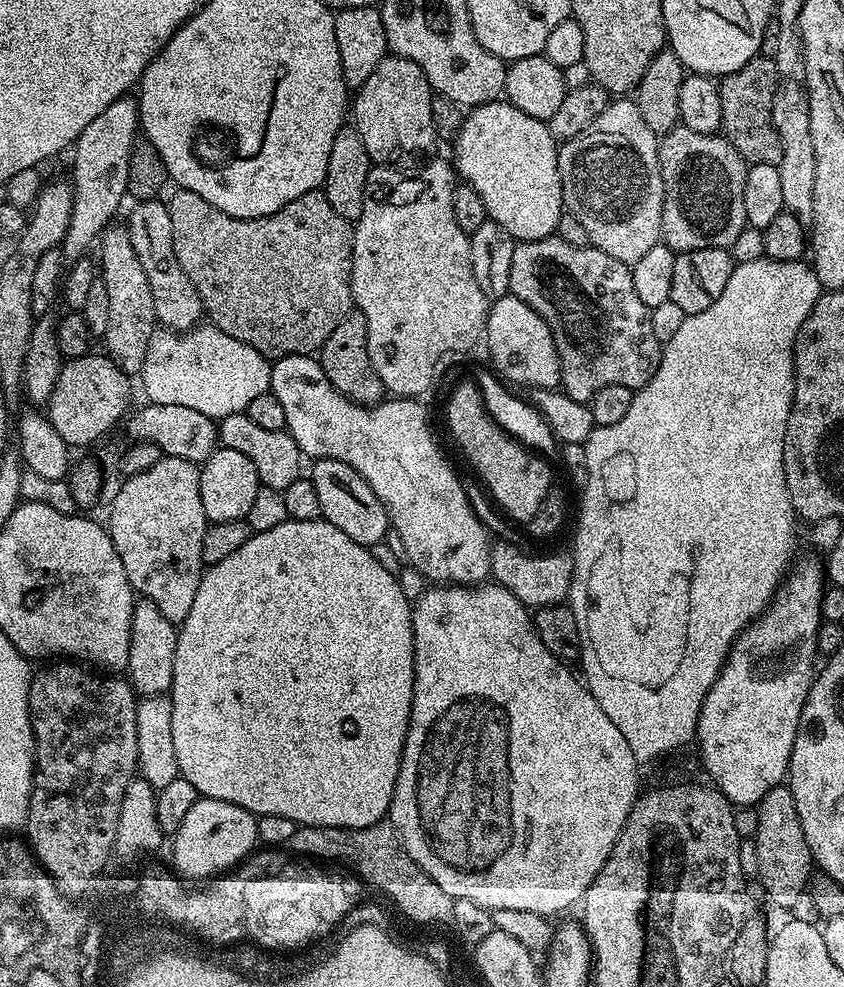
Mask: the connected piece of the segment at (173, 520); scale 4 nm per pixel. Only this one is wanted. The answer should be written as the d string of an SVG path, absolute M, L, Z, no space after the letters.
M161 455L150 470L129 476L123 483L108 508L106 519L114 550L118 550L118 558L122 558L122 567L126 569L126 578L133 593L154 602L170 623L179 626L186 614L190 614L190 605L194 602L194 594L198 594L198 582L206 567L202 558L202 538L210 522L206 518L206 510L202 510L200 468L189 460Z

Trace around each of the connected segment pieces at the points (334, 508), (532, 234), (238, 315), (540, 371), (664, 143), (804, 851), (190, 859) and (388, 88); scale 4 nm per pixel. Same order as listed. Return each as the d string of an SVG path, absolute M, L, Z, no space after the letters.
M318 460L311 466L310 479L318 494L318 503L322 506L323 519L338 526L346 538L354 538L354 542L365 546L378 543L387 532L389 535L388 515L378 494L370 490L370 482L366 482L366 478L362 478L354 466L337 460Z
M503 99L493 100L491 104L479 104L477 108L471 109L463 117L460 130L454 136L456 142L456 160L454 159L454 168L458 173L459 179L463 183L474 186L474 190L478 190L478 194L482 197L482 202L486 202L486 210L488 218L494 222L498 222L498 226L502 226L502 230L506 230L506 234L510 234L512 239L517 242L525 240L544 240L555 233L560 217L564 215L566 209L564 207L564 195L562 194L562 182L560 181L560 171L558 170L558 141L553 138L548 129L547 123L538 118L530 118L530 114L522 114L522 110L518 110L513 104L505 102Z
M176 190L172 197L167 197L168 213L170 214L170 226L174 230L174 254L178 258L178 266L186 270L186 278L194 282L194 290L198 290L198 298L204 307L203 315L210 319L211 327L222 330L222 334L230 334L230 338L238 338L238 342L246 342L246 346L254 346L263 356L273 361L280 360L283 356L312 356L319 353L320 347L334 334L334 326L346 318L346 314L353 311L352 298L352 234L353 225L326 199L323 191L307 192L302 198L294 198L282 210L278 210L269 216L262 218L234 218L206 202L206 198L198 198L198 194Z
M514 295L491 301L488 310L486 344L492 355L491 367L509 385L521 384L525 390L534 388L560 388L560 355L554 346L550 326L526 302Z
M677 126L673 132L667 132L665 136L659 137L658 162L664 183L664 205L660 227L663 243L677 254L707 248L731 249L734 238L742 234L748 223L746 202L742 202L742 194L746 190L749 165L744 163L738 150L734 150L734 146L729 140L725 140L723 135L698 134L698 130Z
M786 787L771 788L760 799L760 813L756 816L756 868L768 896L784 910L791 909L794 898L802 894L814 875L814 861L810 846L806 846L806 834L802 834L802 822L798 818L798 806L794 806L792 791Z
M197 798L171 841L175 871L181 877L193 876L194 881L200 882L236 868L257 847L256 821L257 817L242 806Z
M395 54L385 56L382 62L378 62L378 66L374 66L374 74L366 78L361 88L355 89L354 103L350 108L351 119L352 116L356 119L353 120L354 126L366 146L366 154L370 154L373 165L408 166L411 160L416 160L423 152L431 150L432 143L438 140L434 117L431 114L433 97L434 93L428 85L426 74L422 74L422 66Z

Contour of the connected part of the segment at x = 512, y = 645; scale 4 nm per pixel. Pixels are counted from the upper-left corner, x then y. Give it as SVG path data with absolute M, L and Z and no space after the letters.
M485 582L477 586L429 587L427 591L421 593L419 600L415 601L412 610L412 629L414 630L414 674L416 675L414 678L414 698L412 699L412 713L408 723L402 762L392 795L390 823L395 828L396 833L400 835L400 840L404 844L404 849L410 854L410 858L414 858L414 862L418 862L418 866L422 866L422 870L426 870L426 874L430 874L430 878L434 878L434 882L438 882L438 886L442 886L442 890L446 890L446 894L450 894L453 900L478 902L478 906L497 908L498 910L534 910L534 914L542 914L549 918L555 917L555 912L566 911L575 900L577 903L583 897L584 892L590 886L590 882L594 882L598 870L602 870L606 858L610 858L610 850L614 850L614 842L618 842L618 834L630 814L633 802L636 801L636 797L641 791L640 776L636 773L638 762L634 758L634 750L630 750L626 738L622 738L622 733L618 731L618 726L614 726L614 722L610 722L610 718L606 718L602 706L598 706L595 698L588 693L583 679L577 673L575 676L568 669L571 667L565 661L554 658L554 654L550 654L550 650L546 650L546 646L542 646L542 638L538 638L536 625L529 609L525 608L522 602L518 602L518 598L514 598L514 594L510 594L510 590L506 590L502 585L495 582Z

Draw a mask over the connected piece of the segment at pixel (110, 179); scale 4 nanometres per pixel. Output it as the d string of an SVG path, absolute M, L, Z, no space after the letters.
M130 96L120 97L102 110L98 117L82 130L72 147L72 210L70 226L64 235L61 252L67 263L83 259L86 250L111 225L122 200L127 197L129 156L139 129L139 105Z

